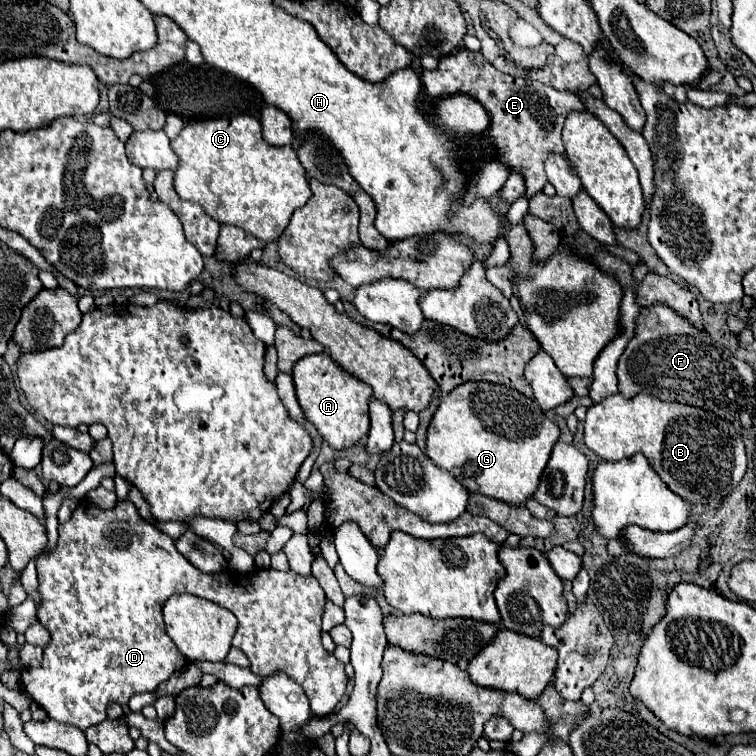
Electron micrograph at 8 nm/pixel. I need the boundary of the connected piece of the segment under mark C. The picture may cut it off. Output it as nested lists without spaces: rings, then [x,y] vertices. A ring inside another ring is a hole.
[[[254,116],[194,120],[182,128],[172,150],[180,158],[174,176],[178,196],[200,204],[220,224],[238,226],[266,244],[282,236],[292,212],[310,198],[308,176],[294,146],[268,144]]]

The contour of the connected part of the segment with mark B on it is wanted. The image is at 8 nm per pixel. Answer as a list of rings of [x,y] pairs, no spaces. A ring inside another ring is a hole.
[[[612,394],[590,406],[584,420],[584,442],[608,462],[642,452],[666,486],[692,504],[720,504],[746,472],[744,442],[730,420],[696,406],[662,402],[650,394],[632,400]]]

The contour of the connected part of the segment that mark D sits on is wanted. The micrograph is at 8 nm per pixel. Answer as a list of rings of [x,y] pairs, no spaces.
[[[124,500],[124,502],[118,502],[112,510],[102,510],[94,504],[88,504],[88,502],[80,502],[78,508],[72,512],[70,520],[64,522],[64,524],[58,524],[58,542],[56,546],[48,552],[48,554],[40,554],[36,558],[36,568],[38,568],[38,582],[40,582],[40,594],[42,594],[42,606],[38,610],[38,620],[50,630],[52,634],[52,640],[50,644],[44,648],[44,660],[42,660],[42,666],[38,668],[24,668],[22,670],[22,684],[24,684],[24,690],[26,694],[36,702],[40,704],[46,714],[62,724],[70,724],[70,726],[76,726],[80,730],[86,730],[88,726],[94,726],[94,724],[100,724],[104,718],[106,718],[106,708],[110,702],[118,702],[120,706],[126,706],[130,696],[134,694],[140,694],[140,692],[154,692],[158,688],[160,682],[168,680],[174,672],[182,670],[186,666],[186,660],[182,656],[182,652],[176,648],[176,644],[170,640],[170,636],[166,634],[166,628],[164,628],[164,620],[162,620],[162,606],[164,602],[172,596],[172,594],[194,594],[194,596],[200,596],[200,598],[206,598],[222,608],[228,608],[236,618],[238,618],[238,630],[234,634],[234,640],[232,640],[232,646],[242,650],[248,660],[250,660],[250,670],[262,678],[266,676],[272,676],[274,672],[282,672],[286,676],[290,676],[292,680],[296,680],[306,696],[310,698],[310,708],[312,708],[312,714],[314,716],[328,716],[336,706],[338,702],[342,700],[344,692],[346,692],[346,684],[348,684],[348,678],[346,678],[346,672],[344,672],[344,664],[340,664],[334,656],[330,656],[328,652],[324,652],[324,646],[322,646],[322,640],[320,640],[320,624],[322,624],[322,614],[324,614],[324,604],[326,604],[326,594],[324,590],[320,588],[318,580],[314,576],[300,576],[292,570],[288,572],[278,572],[278,570],[254,570],[254,572],[248,572],[248,574],[242,574],[242,572],[232,572],[230,568],[228,570],[222,570],[222,572],[212,572],[212,574],[204,574],[200,572],[196,566],[192,566],[174,546],[174,540],[170,536],[164,536],[164,532],[160,532],[158,528],[152,528],[150,522],[146,522],[136,506],[130,502],[130,500]]]

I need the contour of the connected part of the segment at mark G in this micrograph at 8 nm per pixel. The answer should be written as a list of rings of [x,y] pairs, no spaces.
[[[468,382],[462,384],[460,388],[454,388],[450,394],[442,398],[428,426],[426,454],[428,458],[432,458],[432,462],[438,468],[456,476],[468,492],[478,492],[482,496],[518,506],[534,496],[542,470],[550,460],[558,436],[560,436],[560,428],[544,416],[536,400],[526,398],[524,394],[512,388],[504,388],[488,382]]]

